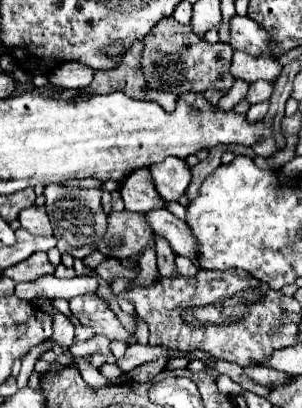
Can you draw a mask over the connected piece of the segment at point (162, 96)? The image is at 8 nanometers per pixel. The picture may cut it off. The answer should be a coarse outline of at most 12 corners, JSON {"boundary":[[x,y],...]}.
{"boundary":[[144,41],[112,71],[94,71],[84,95],[122,91],[174,111],[176,95],[146,91],[140,71]]}

